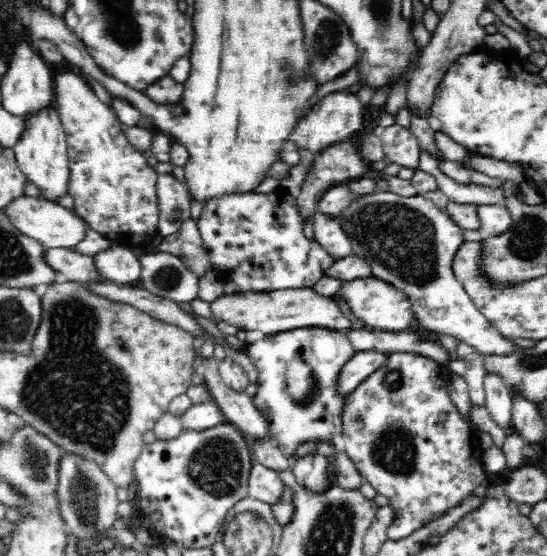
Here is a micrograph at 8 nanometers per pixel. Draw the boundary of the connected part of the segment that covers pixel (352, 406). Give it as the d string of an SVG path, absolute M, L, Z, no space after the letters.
M395 352L395 354L392 354L389 363L385 367L379 368L375 374L371 374L371 376L365 378L363 382L360 382L359 386L349 394L345 402L343 434L341 434L339 446L353 459L356 469L375 488L377 494L389 498L391 507L397 509L397 518L391 522L389 528L386 530L388 539L399 540L400 538L409 536L414 530L425 526L433 517L444 513L446 510L449 510L449 507L459 504L464 498L473 494L473 490L479 485L488 485L485 478L486 472L483 470L481 461L479 460L481 448L477 441L477 433L472 427L471 422L467 422L464 418L461 418L461 415L455 410L453 403L449 400L446 387L449 374L445 367L435 360L427 358L425 355L418 354L417 352Z

